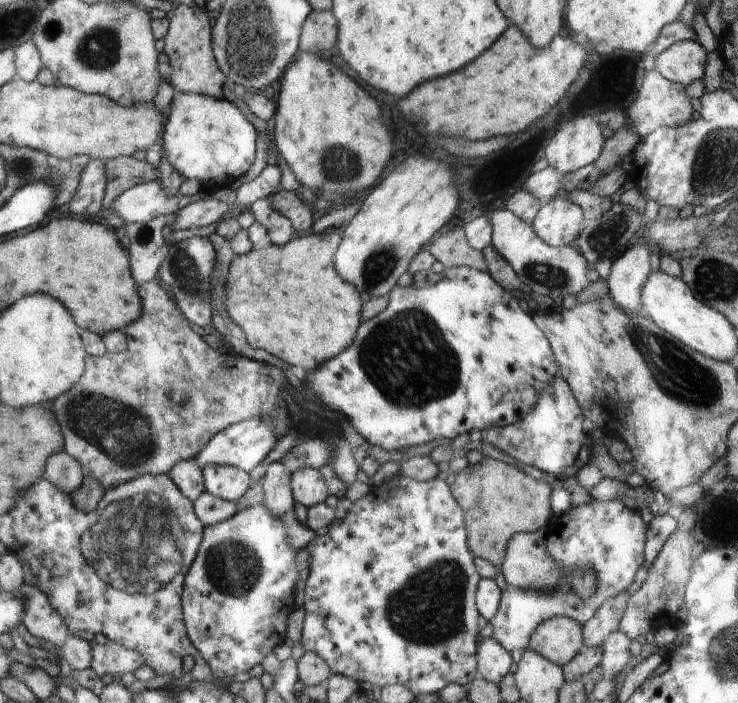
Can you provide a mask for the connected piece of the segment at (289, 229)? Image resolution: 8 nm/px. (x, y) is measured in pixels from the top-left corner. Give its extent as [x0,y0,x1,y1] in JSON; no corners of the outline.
[248,198,296,246]

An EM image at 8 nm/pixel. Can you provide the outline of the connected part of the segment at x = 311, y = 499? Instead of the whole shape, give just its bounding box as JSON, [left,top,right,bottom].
[291,468,328,507]

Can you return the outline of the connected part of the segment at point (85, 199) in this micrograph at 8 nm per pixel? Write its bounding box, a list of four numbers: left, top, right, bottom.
[68,159,107,216]

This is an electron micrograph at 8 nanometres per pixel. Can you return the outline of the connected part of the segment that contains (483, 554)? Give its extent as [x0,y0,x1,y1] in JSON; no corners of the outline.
[450,458,552,571]

